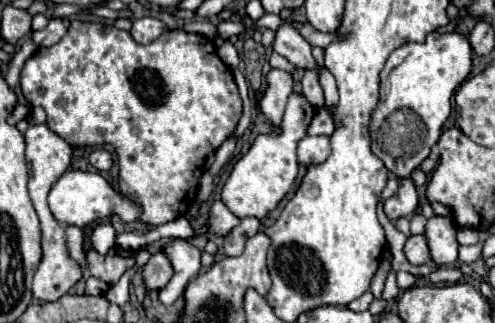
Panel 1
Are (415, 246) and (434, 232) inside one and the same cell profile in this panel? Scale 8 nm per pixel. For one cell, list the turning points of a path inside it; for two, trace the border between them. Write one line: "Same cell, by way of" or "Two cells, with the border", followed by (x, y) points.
Two cells, with the border (424, 234), (425, 240), (427, 241), (427, 246), (429, 247), (431, 264)

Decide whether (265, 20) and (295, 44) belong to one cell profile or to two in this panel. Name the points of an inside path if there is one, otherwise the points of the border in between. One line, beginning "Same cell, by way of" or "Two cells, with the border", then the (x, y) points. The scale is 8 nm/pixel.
Two cells, with the border (275, 32), (277, 31), (277, 28), (279, 28), (279, 26), (283, 24), (283, 19), (279, 15)

